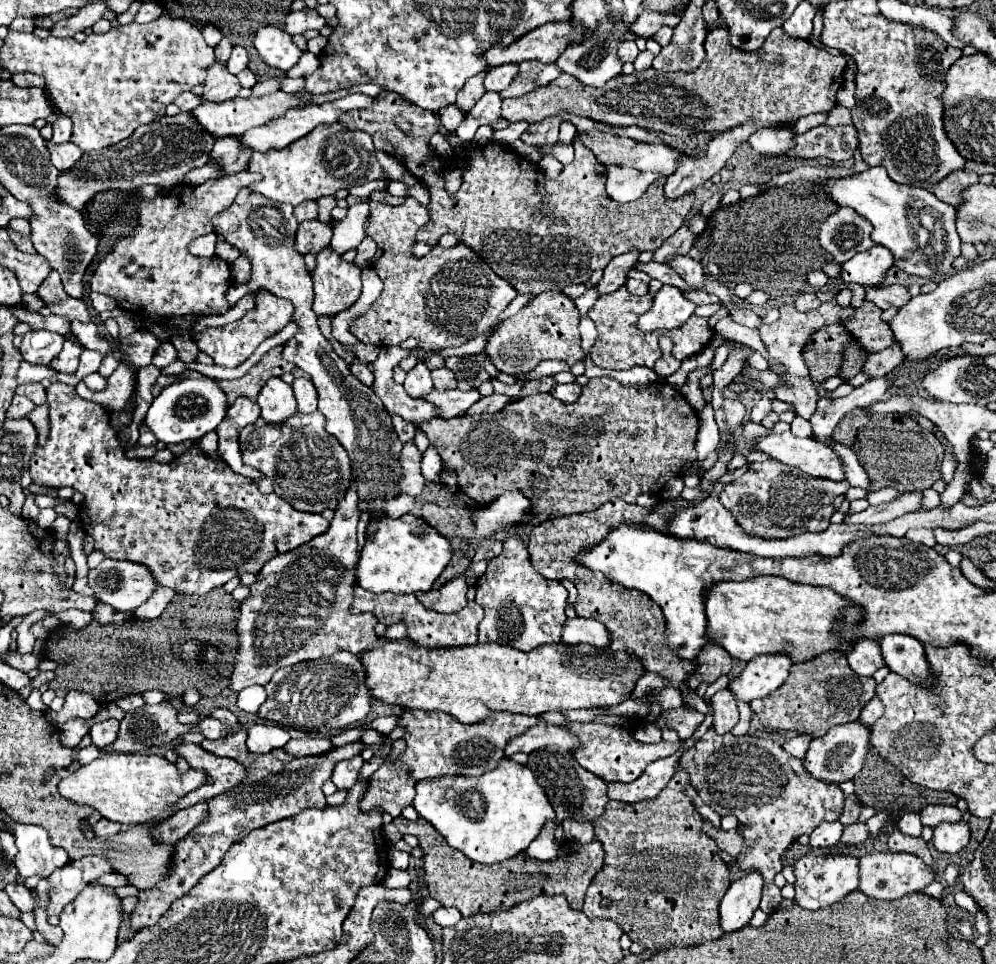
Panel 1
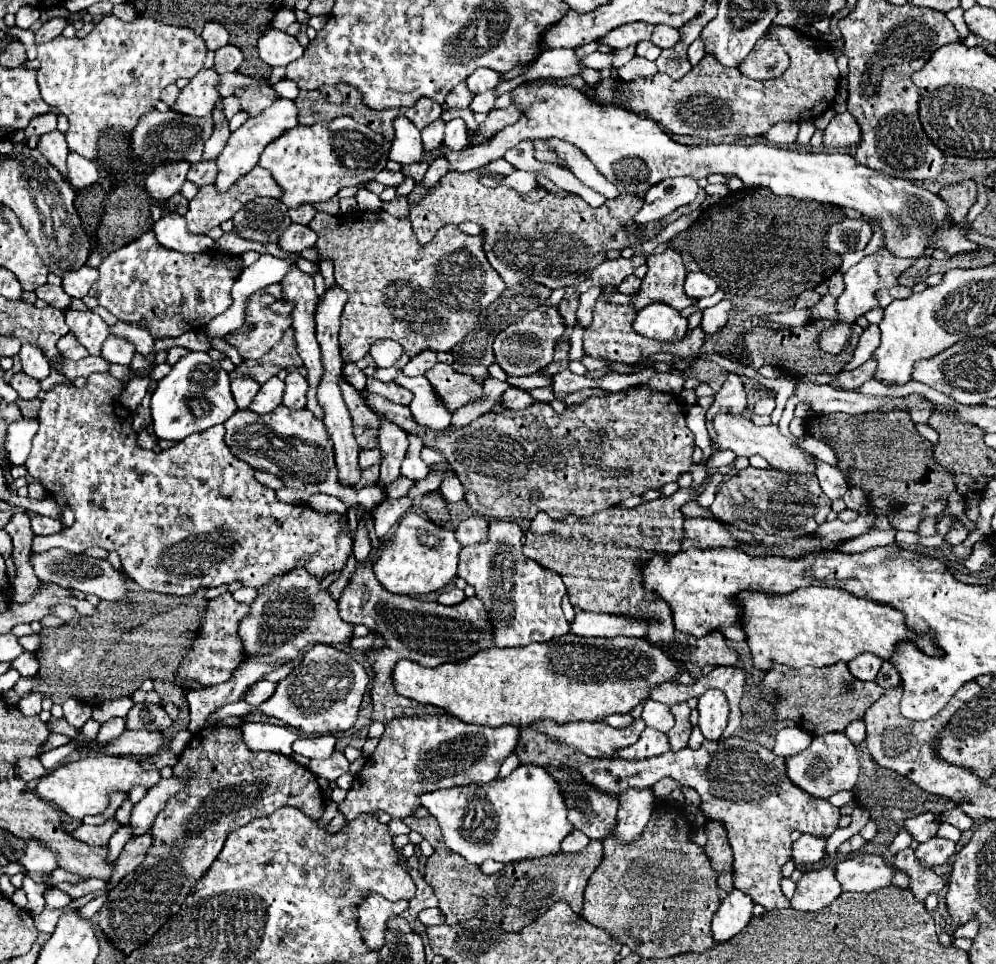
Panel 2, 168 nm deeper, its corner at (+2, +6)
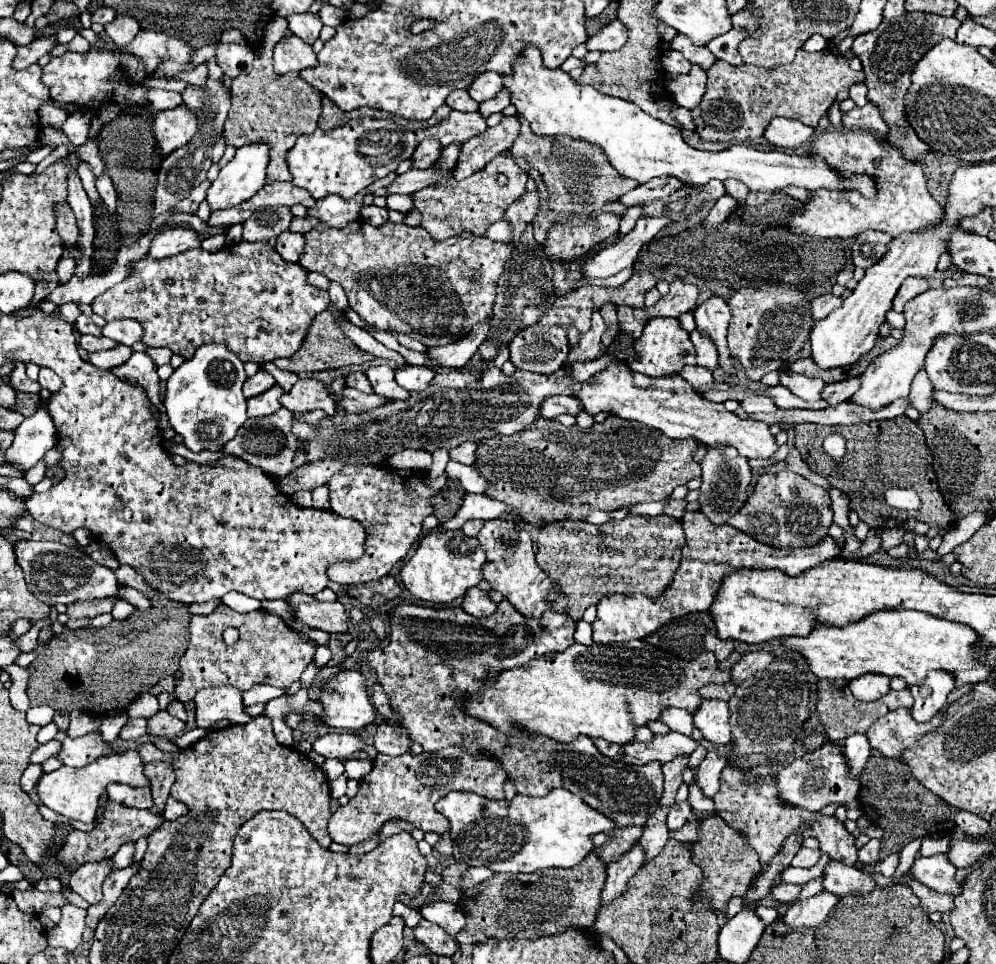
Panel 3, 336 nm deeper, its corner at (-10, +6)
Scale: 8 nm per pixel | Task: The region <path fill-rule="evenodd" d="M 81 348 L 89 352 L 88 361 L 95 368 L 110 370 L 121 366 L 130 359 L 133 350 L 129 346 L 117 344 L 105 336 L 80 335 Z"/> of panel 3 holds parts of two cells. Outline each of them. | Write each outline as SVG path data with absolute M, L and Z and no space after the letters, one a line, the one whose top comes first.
M80 335L81 348L89 353L100 352L104 350L110 350L117 348L119 344L115 340L111 340L105 336L91 336L91 335Z
M120 344L117 348L100 352L88 353L88 361L95 368L110 370L116 366L121 366L130 359L133 350L129 346Z

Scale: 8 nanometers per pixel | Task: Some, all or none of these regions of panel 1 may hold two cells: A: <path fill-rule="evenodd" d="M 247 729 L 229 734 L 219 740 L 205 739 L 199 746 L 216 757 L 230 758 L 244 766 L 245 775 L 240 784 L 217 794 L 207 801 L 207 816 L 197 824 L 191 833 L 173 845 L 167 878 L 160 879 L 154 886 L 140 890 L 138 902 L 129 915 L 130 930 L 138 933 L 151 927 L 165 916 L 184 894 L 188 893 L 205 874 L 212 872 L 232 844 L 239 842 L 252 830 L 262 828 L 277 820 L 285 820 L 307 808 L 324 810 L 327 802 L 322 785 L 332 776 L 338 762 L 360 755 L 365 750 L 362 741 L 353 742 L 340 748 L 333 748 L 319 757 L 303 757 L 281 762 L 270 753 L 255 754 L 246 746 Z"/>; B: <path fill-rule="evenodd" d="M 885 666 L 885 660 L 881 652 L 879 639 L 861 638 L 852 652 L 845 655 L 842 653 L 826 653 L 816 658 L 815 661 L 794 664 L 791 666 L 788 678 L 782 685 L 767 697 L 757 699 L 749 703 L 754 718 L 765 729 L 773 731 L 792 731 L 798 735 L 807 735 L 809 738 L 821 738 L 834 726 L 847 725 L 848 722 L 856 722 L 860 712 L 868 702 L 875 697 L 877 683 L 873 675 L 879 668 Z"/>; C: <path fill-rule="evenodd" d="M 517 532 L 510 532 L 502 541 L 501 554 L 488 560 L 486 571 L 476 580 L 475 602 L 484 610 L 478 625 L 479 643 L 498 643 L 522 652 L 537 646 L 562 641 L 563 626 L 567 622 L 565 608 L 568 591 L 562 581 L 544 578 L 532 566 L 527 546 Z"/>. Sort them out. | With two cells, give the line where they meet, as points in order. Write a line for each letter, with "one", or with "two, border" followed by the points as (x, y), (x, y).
A: one
B: two, border (847, 655), (847, 663), (859, 675), (872, 677)
C: one

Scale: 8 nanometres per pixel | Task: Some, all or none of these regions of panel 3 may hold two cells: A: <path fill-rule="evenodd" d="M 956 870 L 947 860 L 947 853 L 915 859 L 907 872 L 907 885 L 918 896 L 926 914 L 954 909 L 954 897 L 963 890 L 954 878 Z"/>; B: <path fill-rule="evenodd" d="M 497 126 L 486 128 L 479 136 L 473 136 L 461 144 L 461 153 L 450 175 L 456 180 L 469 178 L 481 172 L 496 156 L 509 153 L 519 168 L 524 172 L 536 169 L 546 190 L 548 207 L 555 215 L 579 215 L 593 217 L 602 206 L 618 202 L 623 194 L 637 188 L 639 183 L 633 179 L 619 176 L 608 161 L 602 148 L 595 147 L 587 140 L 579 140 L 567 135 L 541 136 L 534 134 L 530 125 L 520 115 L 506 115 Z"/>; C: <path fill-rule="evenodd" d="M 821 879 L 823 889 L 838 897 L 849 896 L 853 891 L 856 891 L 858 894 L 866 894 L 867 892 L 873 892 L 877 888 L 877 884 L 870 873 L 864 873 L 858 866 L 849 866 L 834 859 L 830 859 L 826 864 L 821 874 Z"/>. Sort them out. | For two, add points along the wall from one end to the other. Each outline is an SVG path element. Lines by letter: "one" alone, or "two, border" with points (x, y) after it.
A: two, border (908, 879), (916, 879), (935, 891), (949, 893), (954, 896)
B: two, border (517, 115), (519, 131), (509, 147), (509, 151)
C: one

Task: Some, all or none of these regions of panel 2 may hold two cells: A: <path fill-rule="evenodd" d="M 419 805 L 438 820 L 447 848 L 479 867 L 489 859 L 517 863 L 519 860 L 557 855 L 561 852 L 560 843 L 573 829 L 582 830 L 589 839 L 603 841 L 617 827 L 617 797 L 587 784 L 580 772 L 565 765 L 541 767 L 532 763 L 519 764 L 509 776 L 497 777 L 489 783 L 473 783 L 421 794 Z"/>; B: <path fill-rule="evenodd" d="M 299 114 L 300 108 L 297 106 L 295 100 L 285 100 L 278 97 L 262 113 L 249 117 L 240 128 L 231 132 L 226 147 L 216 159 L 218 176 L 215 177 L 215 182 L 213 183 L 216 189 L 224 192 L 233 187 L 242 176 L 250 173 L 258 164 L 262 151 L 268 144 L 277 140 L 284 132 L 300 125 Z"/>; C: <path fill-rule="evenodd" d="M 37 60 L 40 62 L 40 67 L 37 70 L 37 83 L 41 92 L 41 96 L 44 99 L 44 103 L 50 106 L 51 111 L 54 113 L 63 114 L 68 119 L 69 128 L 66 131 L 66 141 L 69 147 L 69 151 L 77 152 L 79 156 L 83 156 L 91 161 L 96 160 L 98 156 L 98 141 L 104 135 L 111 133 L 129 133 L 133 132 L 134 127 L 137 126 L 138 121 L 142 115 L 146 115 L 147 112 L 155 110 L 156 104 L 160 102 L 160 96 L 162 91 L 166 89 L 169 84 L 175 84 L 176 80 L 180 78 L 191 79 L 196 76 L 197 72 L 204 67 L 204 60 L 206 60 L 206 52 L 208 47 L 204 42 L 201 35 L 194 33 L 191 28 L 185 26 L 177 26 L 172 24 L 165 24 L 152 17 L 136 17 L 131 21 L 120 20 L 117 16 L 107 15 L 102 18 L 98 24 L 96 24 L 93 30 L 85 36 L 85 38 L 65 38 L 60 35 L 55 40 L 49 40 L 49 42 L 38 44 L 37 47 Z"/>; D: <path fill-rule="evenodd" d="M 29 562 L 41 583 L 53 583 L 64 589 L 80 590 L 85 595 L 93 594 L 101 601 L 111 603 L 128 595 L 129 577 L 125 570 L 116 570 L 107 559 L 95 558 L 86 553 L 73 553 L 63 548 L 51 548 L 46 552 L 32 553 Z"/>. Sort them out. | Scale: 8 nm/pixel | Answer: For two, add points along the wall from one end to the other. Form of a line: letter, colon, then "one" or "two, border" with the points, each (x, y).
A: two, border (543, 766), (557, 783), (557, 788), (566, 807), (567, 819), (573, 828)
B: one
C: one
D: one

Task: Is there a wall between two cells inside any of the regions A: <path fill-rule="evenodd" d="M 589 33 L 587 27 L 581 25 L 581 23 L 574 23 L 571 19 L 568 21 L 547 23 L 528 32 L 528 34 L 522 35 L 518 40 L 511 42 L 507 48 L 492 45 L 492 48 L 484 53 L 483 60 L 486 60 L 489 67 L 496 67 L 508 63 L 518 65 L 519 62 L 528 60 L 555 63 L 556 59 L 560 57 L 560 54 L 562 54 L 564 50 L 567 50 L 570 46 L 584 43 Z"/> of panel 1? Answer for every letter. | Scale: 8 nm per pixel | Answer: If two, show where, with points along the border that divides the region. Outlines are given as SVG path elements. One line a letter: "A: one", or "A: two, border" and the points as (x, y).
A: one

